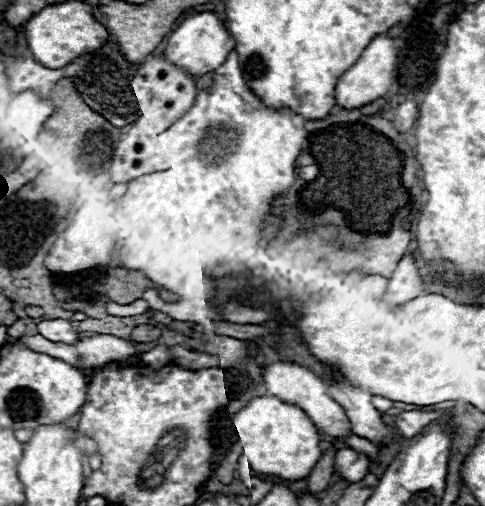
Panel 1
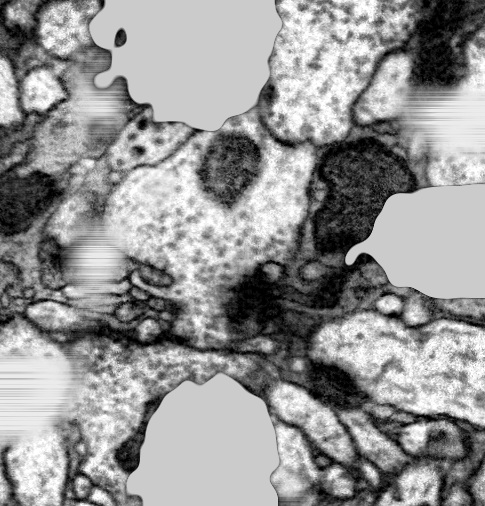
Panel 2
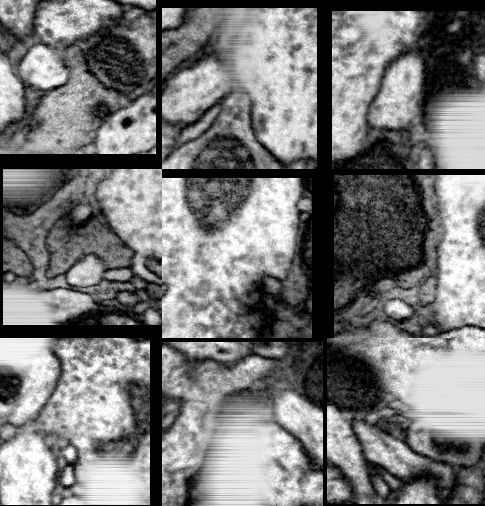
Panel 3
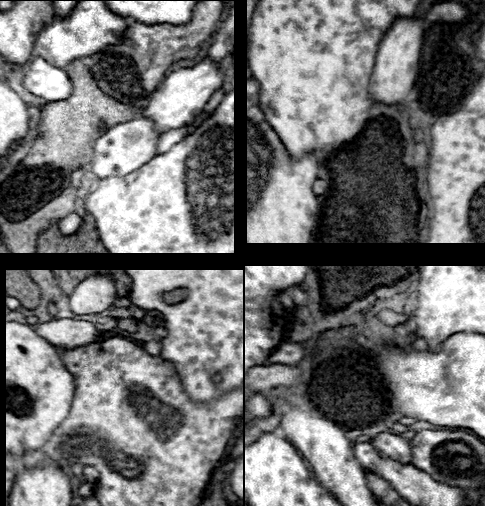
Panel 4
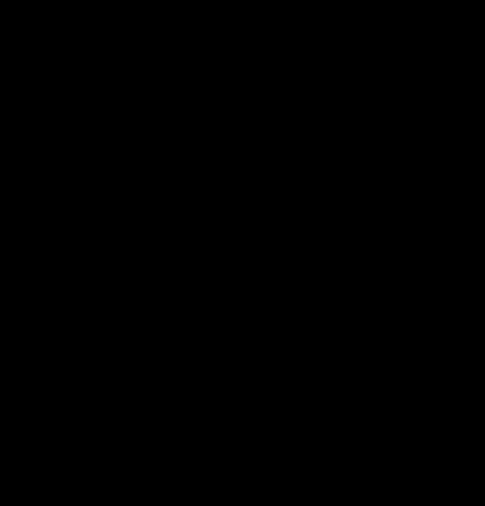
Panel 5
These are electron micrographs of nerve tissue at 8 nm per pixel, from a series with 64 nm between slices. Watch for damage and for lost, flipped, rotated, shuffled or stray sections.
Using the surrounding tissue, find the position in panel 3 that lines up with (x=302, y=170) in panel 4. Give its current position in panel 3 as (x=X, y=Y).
(x=287, y=189)

